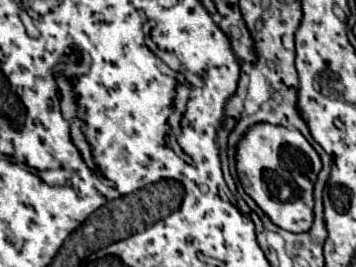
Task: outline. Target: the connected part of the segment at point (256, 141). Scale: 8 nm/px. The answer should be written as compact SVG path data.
M270 123L252 125L236 145L236 173L244 191L280 229L298 233L312 223L312 189L322 163L298 129Z

